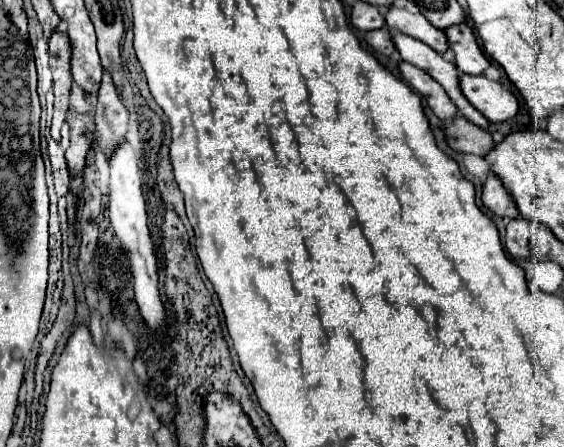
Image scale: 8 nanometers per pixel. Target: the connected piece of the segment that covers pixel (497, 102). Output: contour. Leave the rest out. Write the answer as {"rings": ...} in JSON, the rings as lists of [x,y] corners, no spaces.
{"rings":[[[461,73],[461,91],[469,103],[479,109],[479,113],[483,113],[491,123],[507,121],[517,113],[515,95],[485,75],[475,77]]]}

